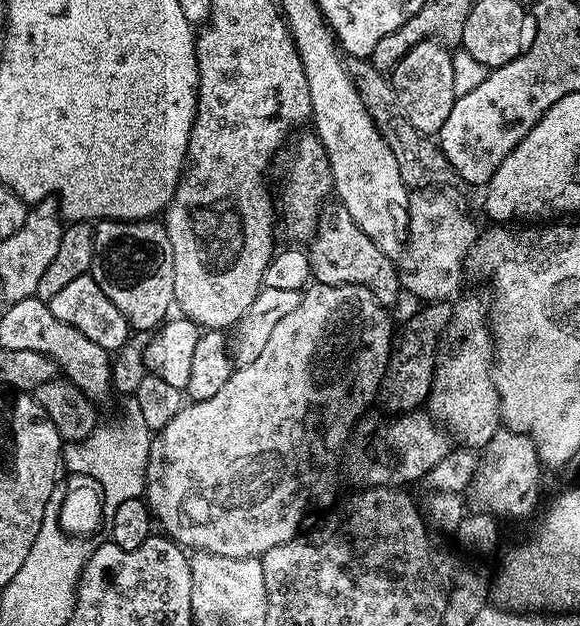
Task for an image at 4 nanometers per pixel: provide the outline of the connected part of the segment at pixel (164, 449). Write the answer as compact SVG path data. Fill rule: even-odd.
M311 282L299 294L296 309L276 321L276 329L272 329L264 349L256 353L253 361L235 366L228 381L224 381L224 386L217 393L212 393L212 397L205 401L187 402L182 410L176 413L176 417L172 417L172 421L168 421L168 425L164 425L164 429L157 432L151 441L150 456L146 463L144 498L157 526L159 523L163 527L159 528L166 538L173 539L179 547L191 552L207 551L220 557L256 559L266 555L270 549L276 549L276 545L284 545L294 538L299 534L301 527L298 526L301 525L302 518L309 511L326 507L337 497L340 464L347 450L346 442L350 439L350 431L352 439L356 424L367 414L366 406L373 401L378 386L383 386L390 365L392 334L390 335L390 319L386 315L389 315L387 308L376 301L376 297L367 287L355 283L332 285Z

